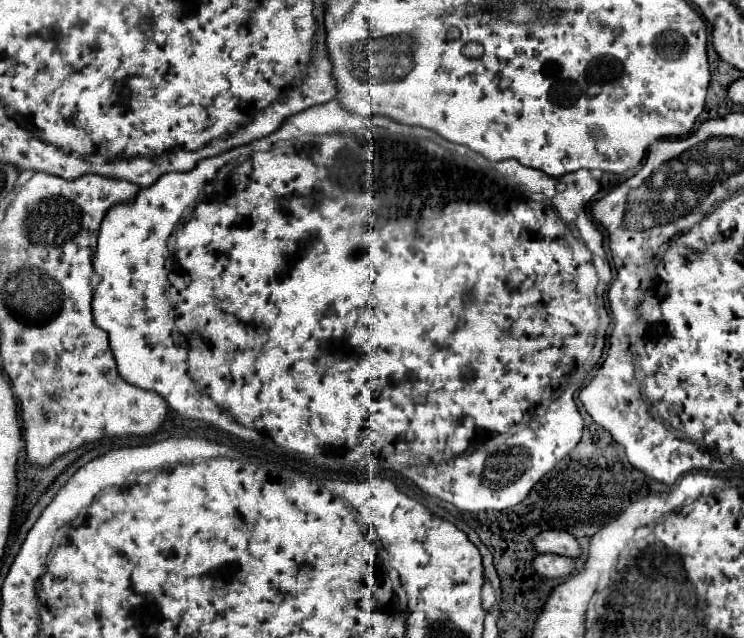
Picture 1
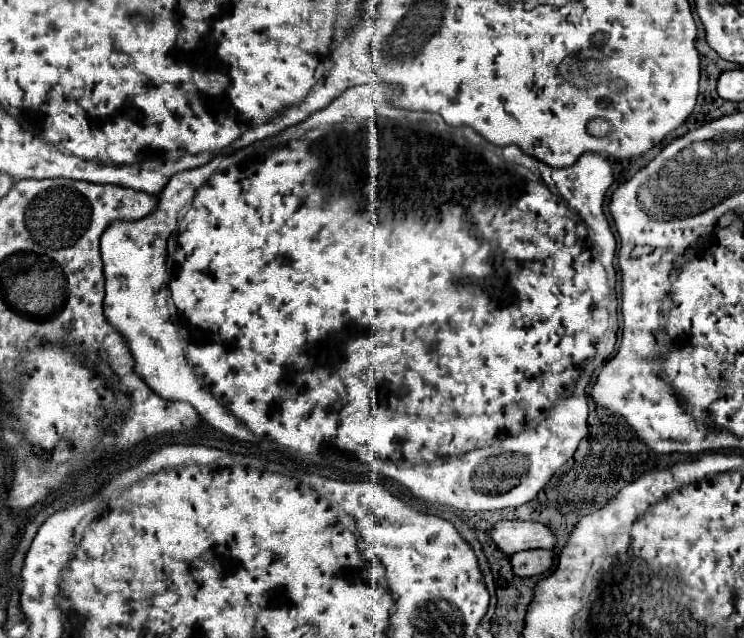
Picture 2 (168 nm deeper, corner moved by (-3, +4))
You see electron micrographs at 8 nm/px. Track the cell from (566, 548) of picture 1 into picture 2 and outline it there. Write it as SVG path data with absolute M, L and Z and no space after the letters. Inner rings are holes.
M501 521L491 537L509 555L527 549L553 549L557 543L549 527L533 521Z

